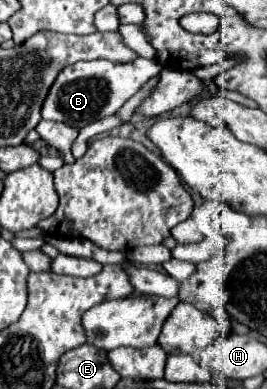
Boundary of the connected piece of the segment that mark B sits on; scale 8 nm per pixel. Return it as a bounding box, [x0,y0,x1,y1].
[41,57,163,129]

